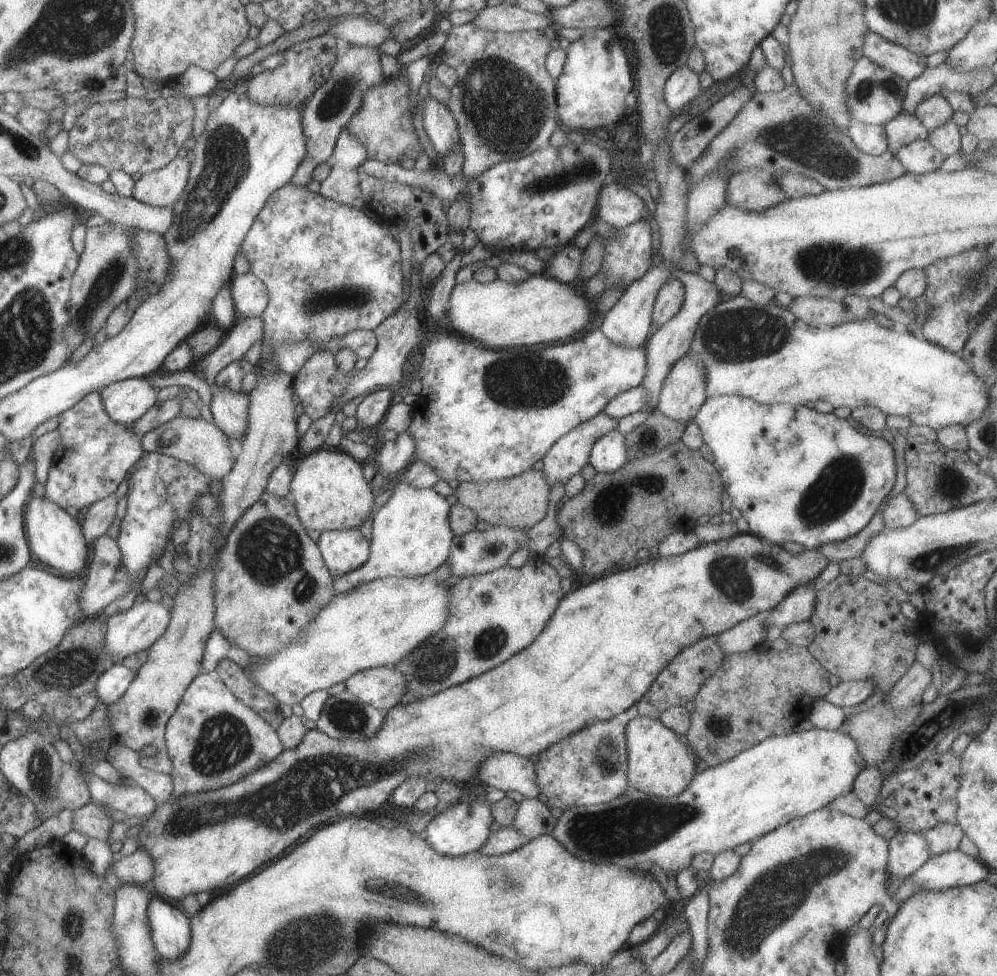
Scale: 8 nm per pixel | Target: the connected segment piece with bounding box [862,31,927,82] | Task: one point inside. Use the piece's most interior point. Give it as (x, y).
(908, 65)

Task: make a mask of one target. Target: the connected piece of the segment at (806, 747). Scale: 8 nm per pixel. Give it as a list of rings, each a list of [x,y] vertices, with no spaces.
[[[815,728],[786,736],[771,736],[725,763],[696,773],[680,795],[655,797],[630,787],[622,796],[607,803],[567,808],[551,835],[572,856],[583,861],[648,873],[652,864],[658,864],[667,873],[678,874],[691,866],[697,854],[716,855],[745,842],[756,841],[775,828],[788,824],[791,819],[802,818],[826,807],[837,796],[853,790],[856,777],[867,765],[854,739],[842,731]]]

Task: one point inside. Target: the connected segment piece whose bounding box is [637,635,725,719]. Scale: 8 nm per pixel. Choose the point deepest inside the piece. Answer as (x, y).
(682, 679)

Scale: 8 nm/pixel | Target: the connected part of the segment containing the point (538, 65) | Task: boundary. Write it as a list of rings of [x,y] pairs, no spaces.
[[[472,23],[463,25],[453,25],[450,34],[447,36],[443,48],[438,53],[438,59],[441,62],[449,64],[457,72],[457,83],[451,88],[451,97],[448,102],[448,108],[452,111],[453,117],[456,119],[459,131],[461,134],[461,146],[465,156],[463,164],[463,176],[466,179],[474,179],[481,175],[486,169],[494,166],[500,161],[510,161],[525,157],[530,153],[536,152],[538,149],[543,149],[549,146],[549,138],[554,134],[556,128],[560,128],[560,122],[557,111],[557,86],[555,80],[546,68],[547,54],[552,50],[550,47],[550,39],[541,31],[516,31],[505,33],[502,31],[492,32],[486,29],[475,27]]]

